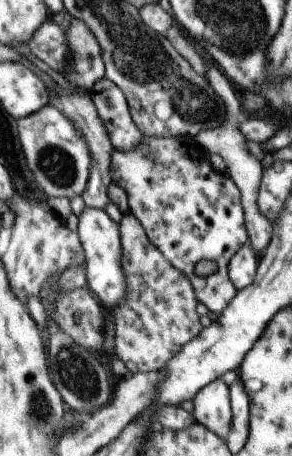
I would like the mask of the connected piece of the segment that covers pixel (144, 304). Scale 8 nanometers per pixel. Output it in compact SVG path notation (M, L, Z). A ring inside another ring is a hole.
M127 212L122 215L118 229L122 248L120 267L124 277L125 290L123 296L117 299L111 312L114 318L114 353L127 367L129 374L159 372L170 357L179 352L179 349L196 337L202 329L199 324L200 316L195 311L197 300L190 280L170 262L167 262L159 250L150 243L141 223L131 213Z

